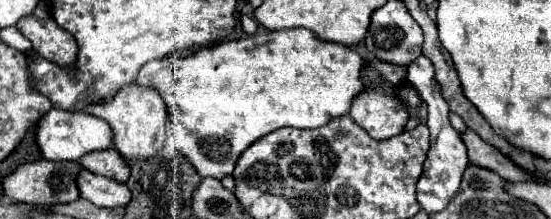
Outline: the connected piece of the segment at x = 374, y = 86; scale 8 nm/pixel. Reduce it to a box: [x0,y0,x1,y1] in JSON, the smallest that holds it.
[349,63,409,139]

